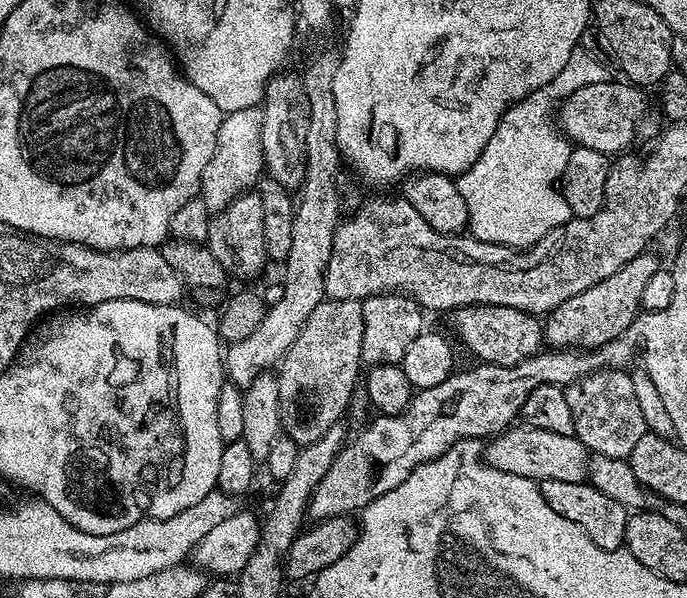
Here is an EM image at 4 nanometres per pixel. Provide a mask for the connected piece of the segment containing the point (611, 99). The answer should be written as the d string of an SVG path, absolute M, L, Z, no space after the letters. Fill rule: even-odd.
M613 82L584 84L577 92L570 94L558 108L559 131L563 132L569 141L575 142L579 147L598 150L605 154L623 153L627 149L624 147L631 142L636 134L636 123L639 122L640 115L644 112L644 96L640 93L643 91L639 87L628 82L620 84L613 84Z

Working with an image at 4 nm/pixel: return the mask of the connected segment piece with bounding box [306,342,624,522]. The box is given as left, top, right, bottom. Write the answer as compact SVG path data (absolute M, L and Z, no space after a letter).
M620 342L607 344L601 352L544 350L509 368L480 362L475 365L477 368L453 371L440 385L417 391L402 414L377 415L369 428L353 440L351 437L309 496L307 515L319 522L355 513L355 508L363 510L370 502L382 498L382 494L402 486L418 465L446 454L458 442L491 438L503 432L515 421L512 419L520 416L530 390L543 384L567 386L591 372L600 371L602 365L623 365L622 345Z

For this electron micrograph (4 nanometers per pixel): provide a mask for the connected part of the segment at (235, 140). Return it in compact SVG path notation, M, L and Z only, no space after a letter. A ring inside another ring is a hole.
M257 106L246 110L234 110L221 119L216 149L214 154L210 154L210 162L206 162L198 193L209 213L222 211L231 200L259 185L265 171L262 154L263 113L263 107Z

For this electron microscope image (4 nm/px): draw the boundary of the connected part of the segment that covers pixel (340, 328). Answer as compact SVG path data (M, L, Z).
M325 298L306 318L298 338L290 346L275 373L278 382L278 402L280 403L280 426L283 435L288 436L295 444L305 445L318 442L330 426L341 423L344 411L352 400L352 391L356 388L356 379L362 376L362 318L363 303L359 300L338 300Z

